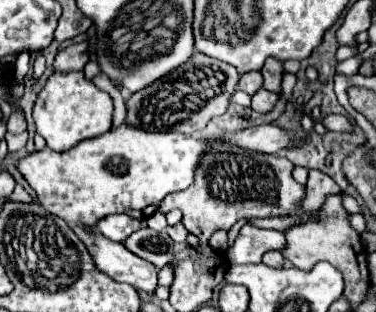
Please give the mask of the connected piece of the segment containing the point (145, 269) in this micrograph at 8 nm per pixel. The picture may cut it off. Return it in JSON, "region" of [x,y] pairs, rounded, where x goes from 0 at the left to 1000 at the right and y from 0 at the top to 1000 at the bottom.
{"region":[[[197,728],[197,747],[229,779],[266,869],[277,869],[282,881],[293,881],[319,907],[351,913],[367,933],[388,933],[399,946],[415,933],[420,856],[399,849],[378,824],[362,824],[324,779],[293,772],[266,747],[239,753],[218,728]]]}

